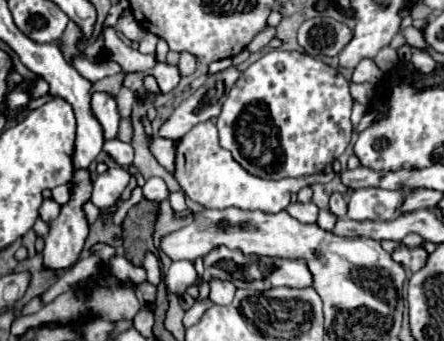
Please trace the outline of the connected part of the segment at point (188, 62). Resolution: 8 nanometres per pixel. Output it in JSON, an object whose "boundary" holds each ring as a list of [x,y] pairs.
{"boundary":[[[182,53],[178,67],[180,67],[180,73],[182,73],[184,77],[186,77],[186,75],[192,75],[192,73],[196,71],[196,57],[194,57],[192,53]]]}

